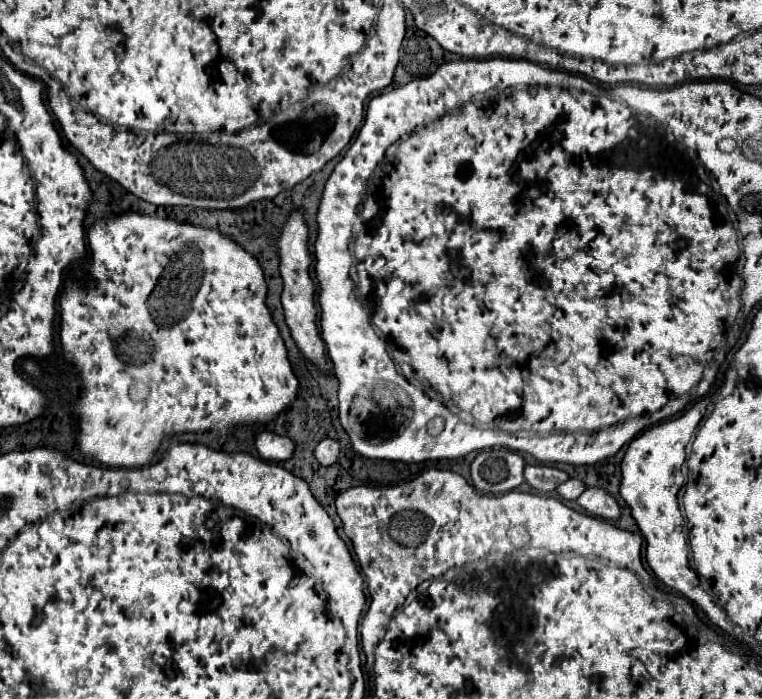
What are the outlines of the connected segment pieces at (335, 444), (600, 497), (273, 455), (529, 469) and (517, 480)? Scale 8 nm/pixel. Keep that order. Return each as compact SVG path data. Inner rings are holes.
M323 439L317 447L315 447L315 457L323 467L329 467L337 461L339 455L339 441L335 439Z
M589 487L587 491L583 491L583 495L577 499L577 503L587 513L607 519L607 521L615 521L621 515L617 501L605 489L599 489L599 487Z
M261 431L255 435L257 453L267 461L287 461L293 455L295 443L289 437L281 437L271 431Z
M527 465L525 467L525 481L533 489L543 491L543 493L557 489L565 479L569 479L569 475L551 465Z
M485 449L471 463L473 487L481 493L507 493L523 483L525 461L509 449Z

